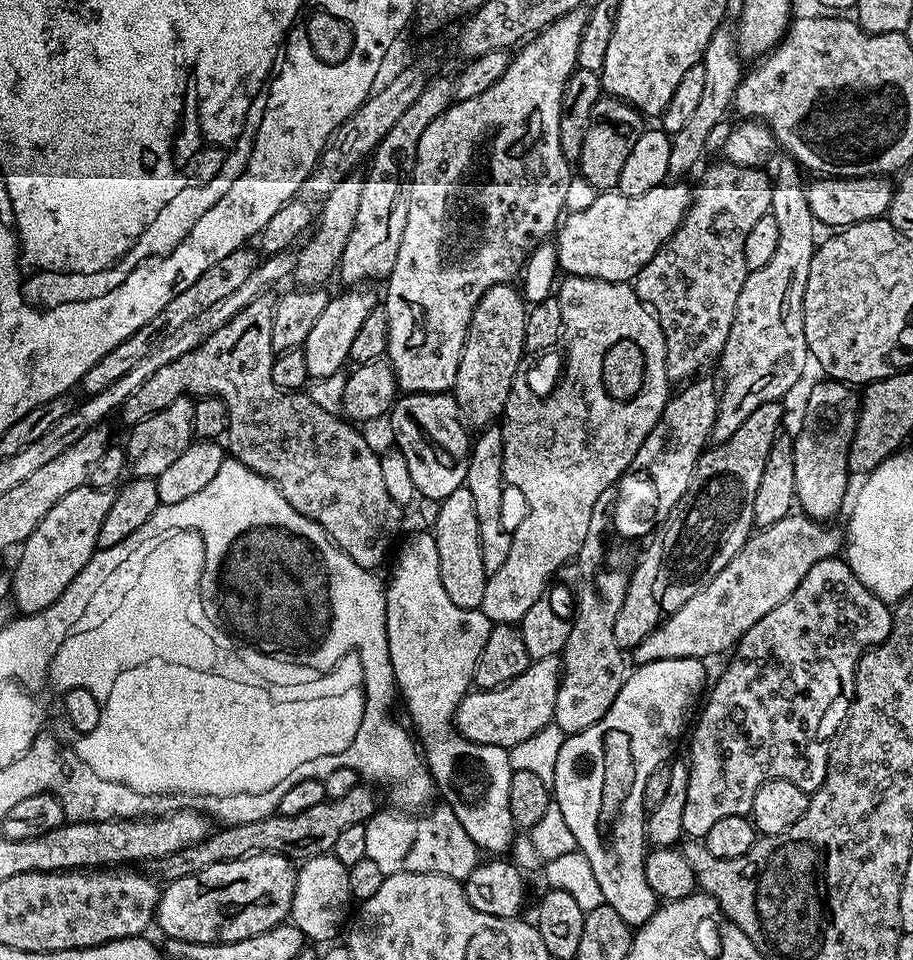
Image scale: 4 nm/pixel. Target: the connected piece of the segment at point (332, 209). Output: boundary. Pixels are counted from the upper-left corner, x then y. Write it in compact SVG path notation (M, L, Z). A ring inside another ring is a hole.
M359 175L348 176L330 194L323 197L321 208L318 208L318 219L314 224L316 237L296 252L296 269L291 274L297 285L306 288L327 285L328 276L335 277L342 258L342 250L346 250L346 238L350 238L350 230L354 230L354 218L358 218L358 202L362 202L363 179Z

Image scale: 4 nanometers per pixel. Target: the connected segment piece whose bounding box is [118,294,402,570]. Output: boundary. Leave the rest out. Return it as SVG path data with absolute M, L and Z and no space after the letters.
M265 294L254 298L254 302L250 302L250 306L246 306L246 310L238 310L238 314L234 314L234 318L230 318L230 322L226 322L226 326L222 326L218 330L214 330L214 334L210 334L210 338L206 338L197 348L190 350L186 354L182 354L182 358L174 358L174 362L168 362L166 366L162 366L162 370L155 372L150 378L146 378L146 382L142 382L142 386L138 386L138 390L134 390L134 394L130 398L126 398L126 402L118 409L118 417L125 426L131 426L142 422L147 416L153 416L158 410L166 410L166 406L170 406L170 402L182 400L185 397L199 398L201 396L217 396L226 406L228 411L228 430L226 433L226 448L230 453L231 459L242 462L242 466L246 466L252 472L264 476L270 482L274 482L274 486L278 486L278 490L282 494L282 498L286 498L286 502L290 502L290 506L294 506L294 510L298 510L298 514L302 514L306 518L310 518L314 522L318 522L318 526L322 526L322 530L331 540L338 545L350 558L354 558L354 562L358 562L358 566L369 570L379 569L379 564L389 556L393 551L392 539L396 536L396 531L400 528L400 512L401 505L398 505L390 498L390 494L386 491L382 479L382 466L377 449L372 449L368 445L368 440L363 436L359 427L353 426L343 415L335 412L328 412L322 406L318 406L318 402L312 400L311 395L297 394L294 392L284 392L278 386L274 386L274 378L270 378L270 370L274 353L272 350L272 335L274 334L274 310L276 309L276 300L271 295Z

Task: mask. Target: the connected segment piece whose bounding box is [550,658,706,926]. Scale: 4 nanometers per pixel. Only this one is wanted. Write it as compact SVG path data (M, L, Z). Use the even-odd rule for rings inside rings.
M666 658L633 667L625 675L622 690L618 690L618 698L614 698L610 710L606 710L606 714L602 714L594 726L565 735L558 751L554 778L550 785L554 801L574 834L578 851L584 855L586 862L590 862L590 870L594 870L594 878L602 890L604 903L618 910L618 915L630 926L646 923L658 907L658 898L650 890L650 882L646 882L644 869L646 778L650 778L656 767L673 755L672 743L683 734L684 723L687 722L692 707L693 712L697 707L696 699L699 698L700 691L701 696L705 691L704 667L705 661L694 658Z

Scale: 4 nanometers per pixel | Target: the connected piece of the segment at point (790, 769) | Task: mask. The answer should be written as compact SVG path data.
M833 558L830 560L819 560L814 566L810 566L810 574L802 578L798 590L786 598L766 618L758 618L750 630L741 638L740 643L734 649L736 657L732 660L732 665L721 674L716 680L716 685L707 693L708 705L704 709L701 707L700 721L696 724L696 729L692 732L692 745L688 748L686 763L688 766L688 789L686 790L686 810L682 810L682 826L684 827L684 836L688 838L703 838L706 830L714 826L714 822L719 822L721 818L727 816L748 816L752 810L754 794L760 789L765 780L771 780L773 777L777 780L789 780L794 782L794 786L801 788L803 792L809 794L817 792L826 778L828 769L828 754L830 745L834 737L839 733L842 725L847 721L848 713L852 710L852 702L856 694L856 664L860 657L868 649L878 646L890 634L892 629L893 609L879 600L874 593L850 570L847 560L843 558Z

